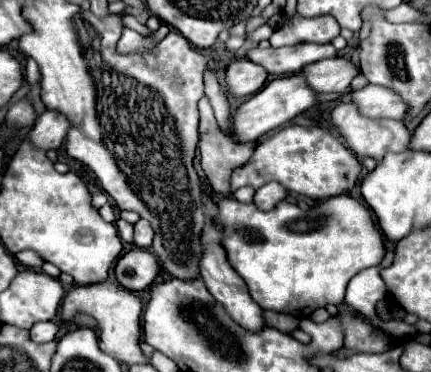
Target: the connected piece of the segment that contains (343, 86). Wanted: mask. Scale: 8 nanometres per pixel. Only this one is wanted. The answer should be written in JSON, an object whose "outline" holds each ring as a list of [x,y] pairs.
{"outline":[[[342,57],[316,61],[300,71],[306,85],[316,93],[344,93],[356,73],[358,67]]]}

